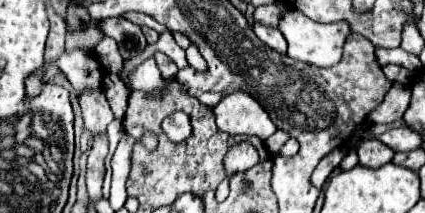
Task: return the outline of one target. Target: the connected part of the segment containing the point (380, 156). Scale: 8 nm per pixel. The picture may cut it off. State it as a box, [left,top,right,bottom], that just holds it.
[358,138,394,168]

